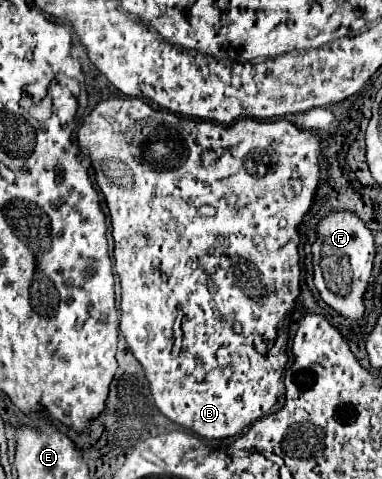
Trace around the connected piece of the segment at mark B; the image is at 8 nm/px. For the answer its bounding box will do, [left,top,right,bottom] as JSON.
[77,98,319,438]

